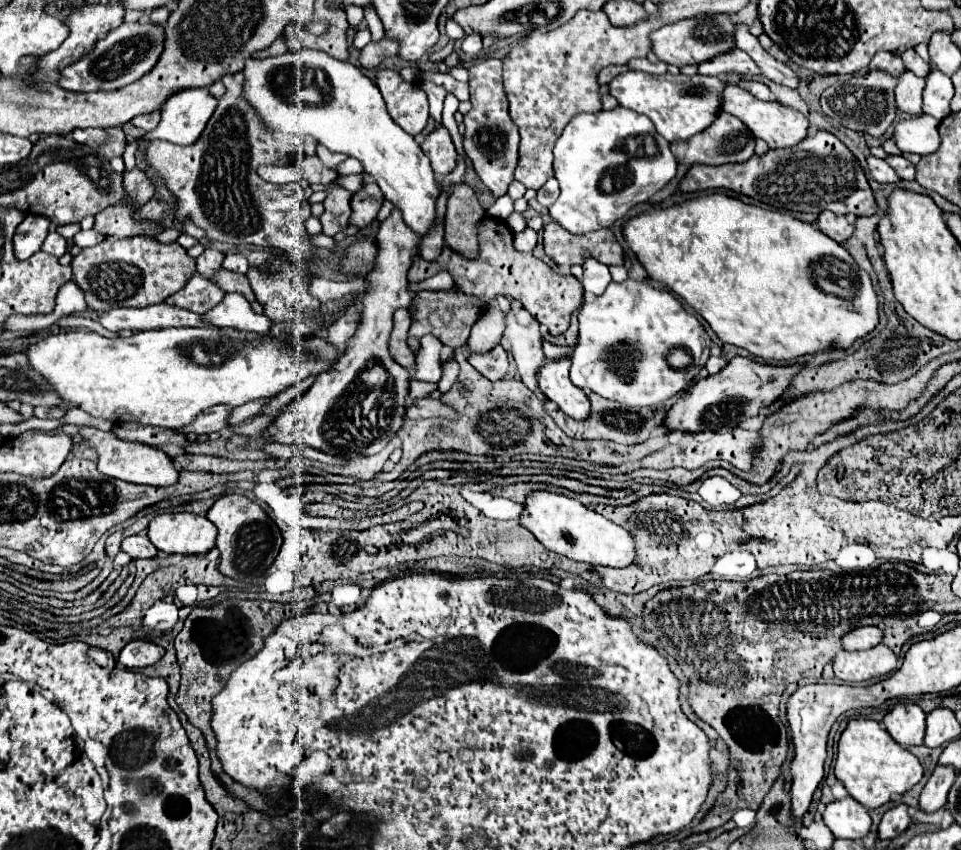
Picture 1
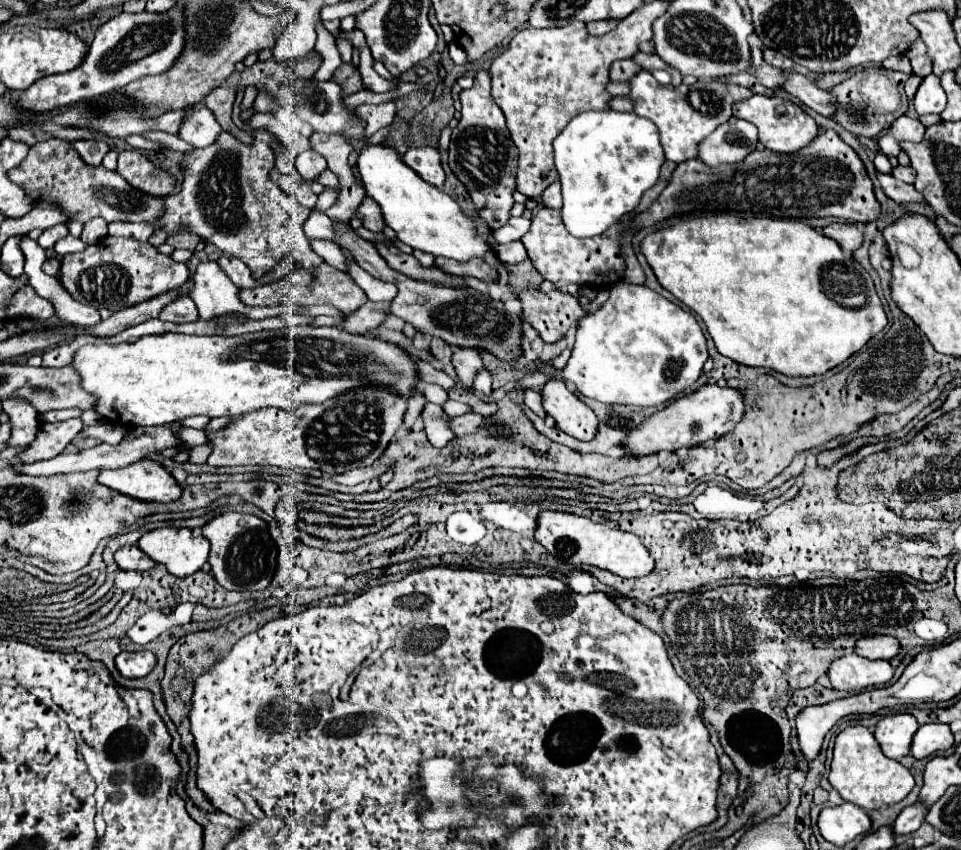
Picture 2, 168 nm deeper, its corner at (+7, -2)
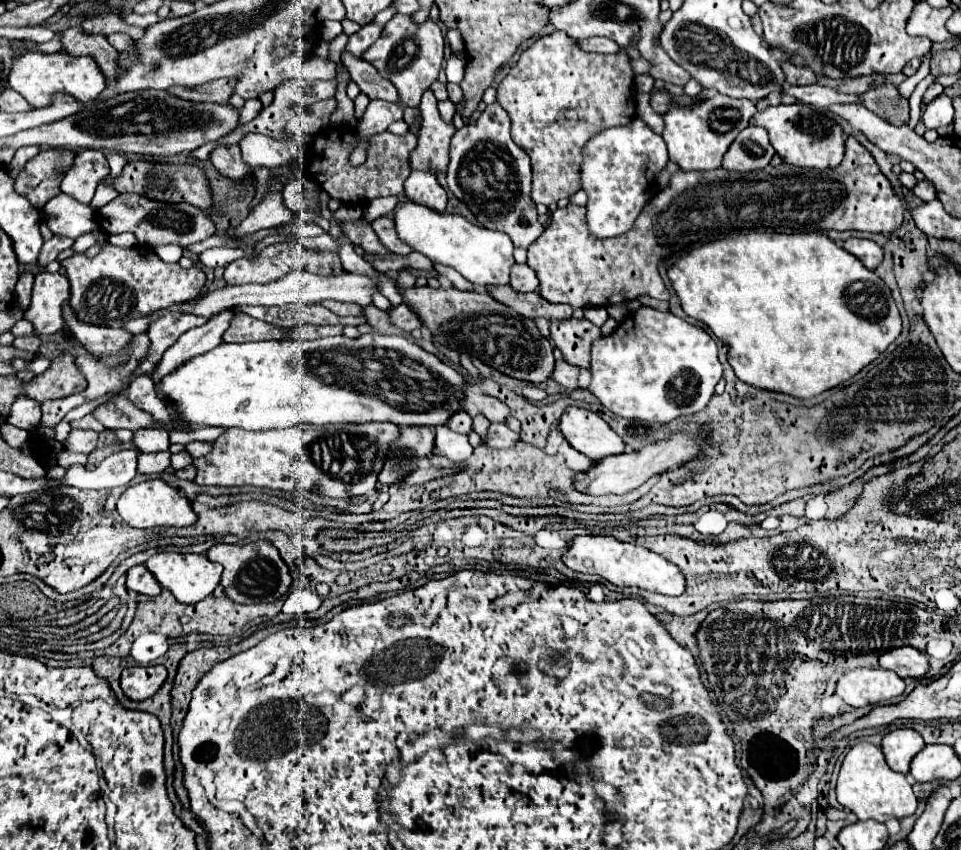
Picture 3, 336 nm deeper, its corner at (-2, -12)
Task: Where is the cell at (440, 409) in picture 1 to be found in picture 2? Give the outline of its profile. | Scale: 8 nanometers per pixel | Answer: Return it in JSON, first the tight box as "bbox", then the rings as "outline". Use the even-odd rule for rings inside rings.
{"bbox":[450,412,484,436],"outline":[[[470,412],[470,414],[464,414],[464,416],[460,416],[460,418],[452,418],[452,420],[450,420],[450,426],[452,426],[452,430],[454,430],[458,436],[474,434],[474,432],[476,432],[476,428],[480,428],[480,424],[484,424],[484,416],[474,414],[474,412]]]}

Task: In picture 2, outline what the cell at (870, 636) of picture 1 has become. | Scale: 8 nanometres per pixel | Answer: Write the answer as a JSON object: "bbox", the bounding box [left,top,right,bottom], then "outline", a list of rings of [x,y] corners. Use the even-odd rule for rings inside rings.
{"bbox":[856,636,900,660],"outline":[[[868,636],[856,642],[856,654],[870,660],[892,660],[900,654],[900,648],[894,636]]]}

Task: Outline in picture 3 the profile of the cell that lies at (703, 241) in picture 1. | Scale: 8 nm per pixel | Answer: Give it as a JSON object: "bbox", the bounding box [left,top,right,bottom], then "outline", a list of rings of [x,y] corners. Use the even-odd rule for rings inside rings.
{"bbox":[667,232,901,398],"outline":[[[741,232],[735,236],[713,240],[713,242],[701,244],[699,248],[693,248],[689,254],[681,256],[675,264],[671,264],[667,268],[667,276],[671,280],[675,294],[681,300],[681,308],[685,310],[685,314],[707,324],[713,330],[713,334],[731,348],[727,358],[739,380],[753,384],[755,388],[785,392],[795,398],[813,398],[813,396],[853,378],[861,368],[865,368],[869,362],[873,362],[901,334],[901,316],[899,316],[895,300],[893,300],[889,288],[885,286],[885,282],[873,270],[867,270],[853,254],[849,254],[847,250],[837,246],[825,234],[817,234],[817,232],[803,232],[803,234],[801,232],[795,232],[795,234]]]}

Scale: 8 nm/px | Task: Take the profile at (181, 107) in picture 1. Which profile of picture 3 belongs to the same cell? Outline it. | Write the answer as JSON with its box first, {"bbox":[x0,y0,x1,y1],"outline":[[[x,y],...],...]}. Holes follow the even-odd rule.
{"bbox":[211,144,251,180],"outline":[[[219,144],[213,152],[211,152],[211,158],[213,166],[233,178],[233,180],[239,180],[239,178],[245,178],[247,174],[251,174],[251,168],[241,160],[241,150],[237,144],[231,144],[231,146],[225,146],[225,144]]]}

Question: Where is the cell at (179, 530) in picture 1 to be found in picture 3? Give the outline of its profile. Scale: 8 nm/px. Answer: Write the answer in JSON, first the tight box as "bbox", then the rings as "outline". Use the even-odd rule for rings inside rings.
{"bbox":[145,552,223,604],"outline":[[[157,552],[153,554],[145,566],[151,570],[151,574],[159,580],[159,584],[173,592],[173,596],[183,604],[193,604],[209,596],[215,586],[221,580],[223,566],[217,562],[211,562],[205,554],[179,554],[179,552]]]}

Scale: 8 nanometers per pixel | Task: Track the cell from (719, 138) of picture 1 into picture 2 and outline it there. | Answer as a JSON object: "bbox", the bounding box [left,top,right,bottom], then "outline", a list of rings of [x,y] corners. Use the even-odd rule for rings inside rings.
{"bbox":[698,118,758,166],"outline":[[[730,118],[720,128],[716,128],[702,144],[698,158],[708,166],[728,164],[728,162],[740,162],[750,152],[754,152],[758,144],[758,130],[754,124]]]}

